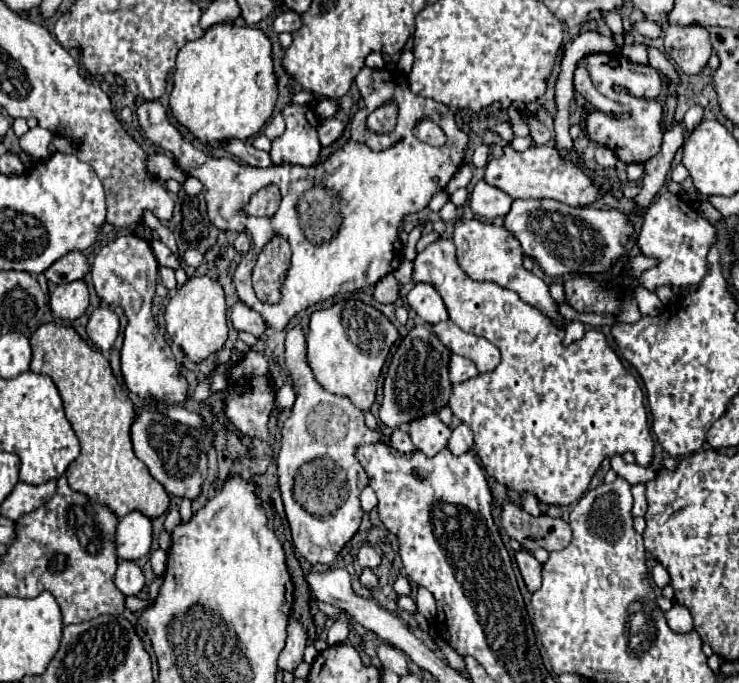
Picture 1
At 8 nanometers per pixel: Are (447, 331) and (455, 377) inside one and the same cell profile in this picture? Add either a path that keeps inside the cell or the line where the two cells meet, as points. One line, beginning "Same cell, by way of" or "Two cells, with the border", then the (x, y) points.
Two cells, with the border (451, 352), (456, 353), (456, 355), (464, 356), (466, 357), (466, 359), (472, 361), (472, 363), (476, 365), (476, 367), (478, 368), (479, 374)

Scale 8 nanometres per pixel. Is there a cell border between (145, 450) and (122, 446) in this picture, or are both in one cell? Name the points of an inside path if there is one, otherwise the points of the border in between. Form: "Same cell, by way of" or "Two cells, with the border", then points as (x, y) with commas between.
Two cells, with the border (138, 413), (131, 428), (134, 453), (140, 461), (143, 461), (148, 466), (150, 475), (164, 486), (164, 489), (166, 489), (171, 498)

